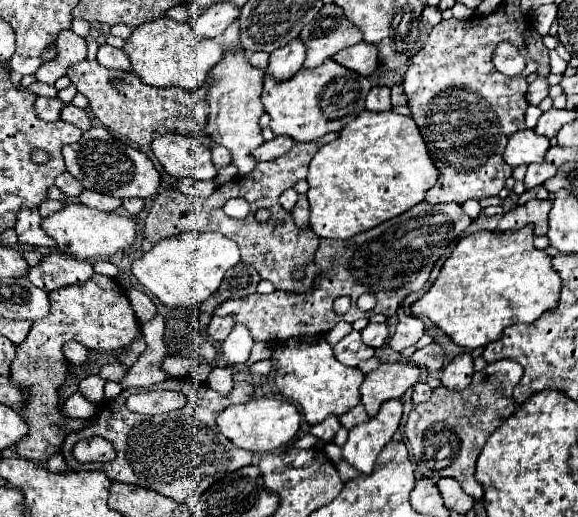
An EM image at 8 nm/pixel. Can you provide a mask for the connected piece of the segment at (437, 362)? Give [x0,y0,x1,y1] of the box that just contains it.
[411,342,445,374]

